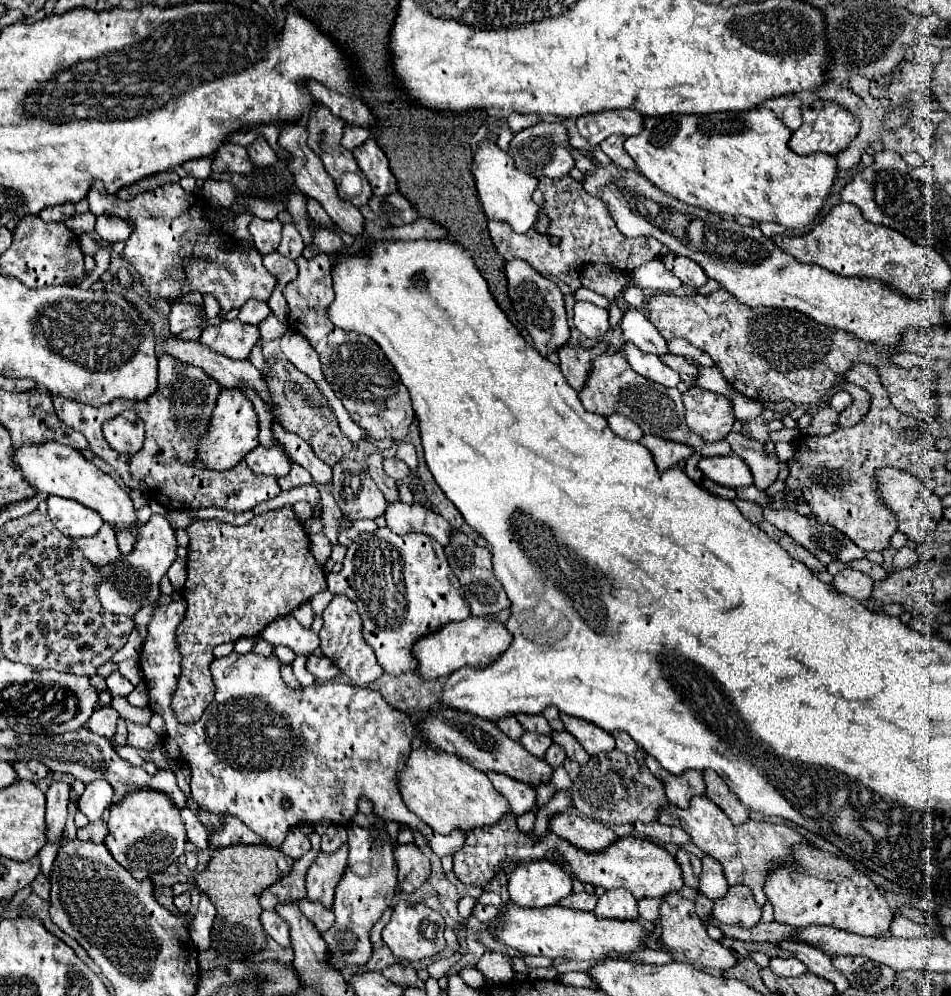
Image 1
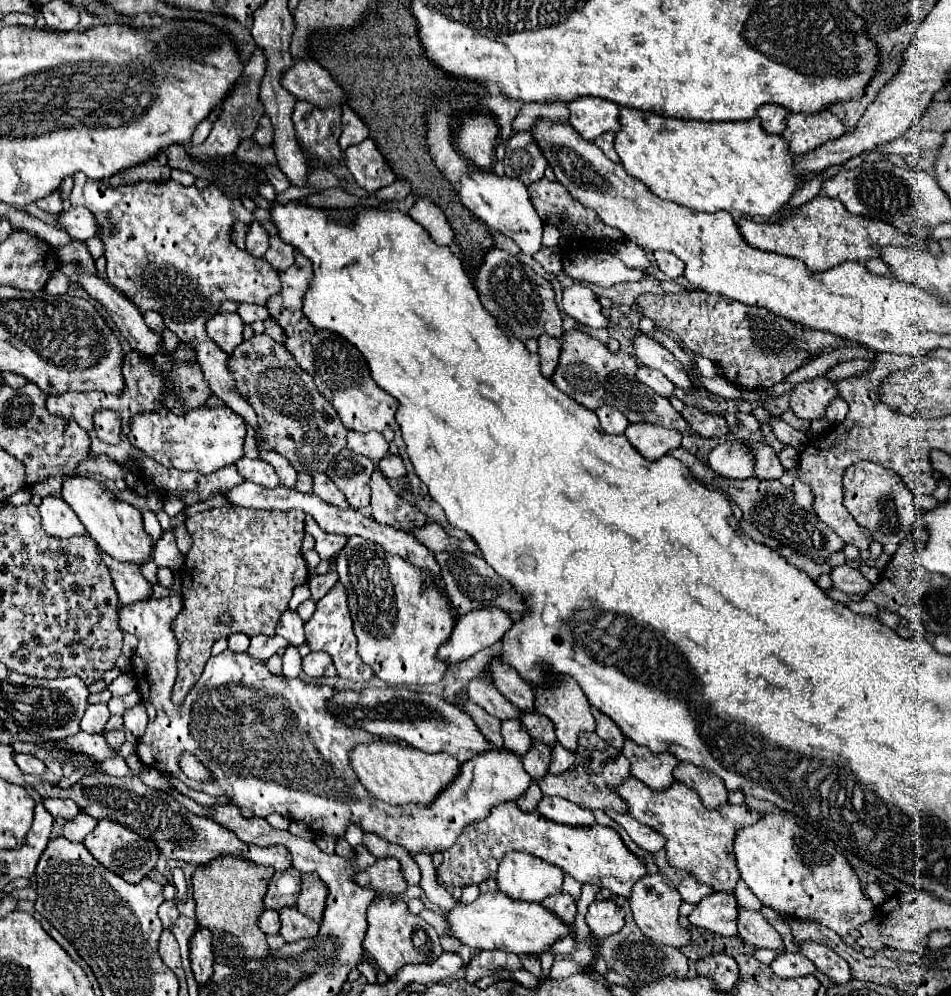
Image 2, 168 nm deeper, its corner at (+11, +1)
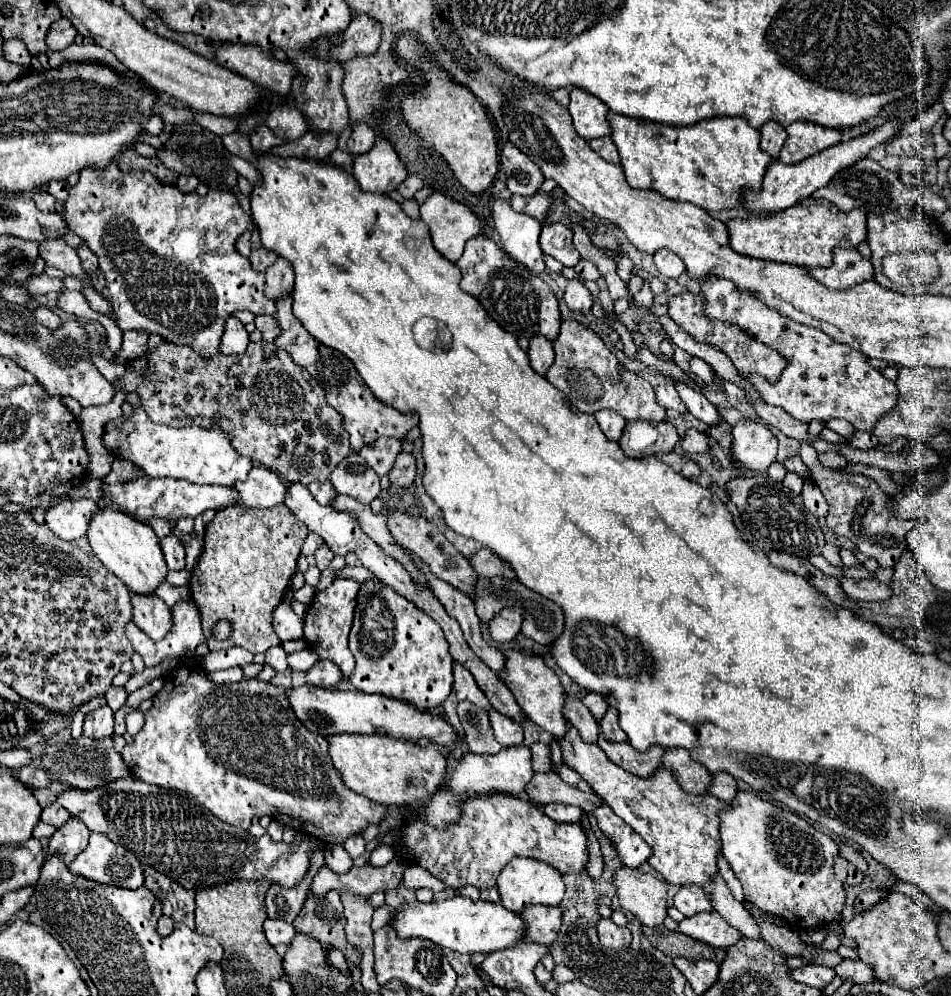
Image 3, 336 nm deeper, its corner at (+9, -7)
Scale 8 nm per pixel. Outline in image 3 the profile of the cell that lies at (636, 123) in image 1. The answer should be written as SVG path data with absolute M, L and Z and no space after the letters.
M581 90L569 92L571 102L567 106L573 126L581 138L595 140L603 136L611 136L611 126L607 120L607 106L599 102L599 98L591 98L591 94L583 94Z

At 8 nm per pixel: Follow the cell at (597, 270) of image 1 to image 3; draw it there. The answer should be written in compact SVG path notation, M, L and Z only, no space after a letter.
M537 336L531 340L531 346L529 346L529 360L531 360L531 368L545 376L547 370L551 368L553 360L555 360L555 350L553 350L553 342L549 342L547 338L543 336Z

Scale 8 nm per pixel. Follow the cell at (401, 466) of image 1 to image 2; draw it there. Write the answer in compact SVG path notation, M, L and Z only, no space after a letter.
M387 454L387 456L379 462L379 468L381 468L381 472L383 472L387 478L401 478L401 476L405 476L403 460L401 460L401 456L395 456L395 454Z

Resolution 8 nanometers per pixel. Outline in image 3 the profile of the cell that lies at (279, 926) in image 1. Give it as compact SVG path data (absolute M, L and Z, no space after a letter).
M267 918L265 924L263 924L263 930L265 930L265 936L267 940L277 946L277 944L289 944L291 938L295 936L295 928L283 920L271 920Z

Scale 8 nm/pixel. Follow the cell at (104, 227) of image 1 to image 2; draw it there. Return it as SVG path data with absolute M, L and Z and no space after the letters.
M85 206L79 208L69 208L69 210L61 210L57 216L57 222L61 224L61 228L73 238L73 240L87 240L91 236L97 236L99 226L97 220L93 218L93 214L89 210L85 210Z

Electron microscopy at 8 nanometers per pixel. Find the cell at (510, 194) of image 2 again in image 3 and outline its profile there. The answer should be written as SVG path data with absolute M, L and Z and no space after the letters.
M495 198L491 204L491 220L499 234L503 250L511 258L535 272L545 270L543 252L539 248L539 234L543 226L535 222L535 218L515 212L507 200Z

